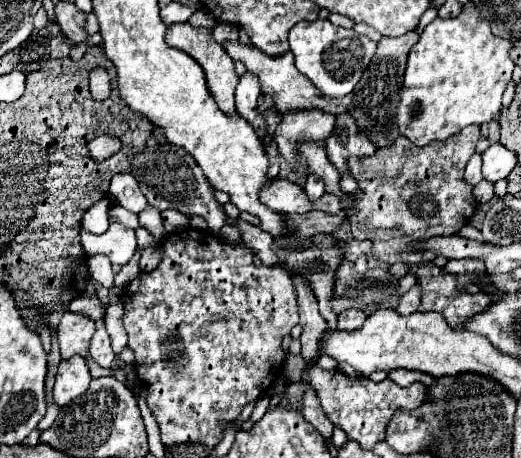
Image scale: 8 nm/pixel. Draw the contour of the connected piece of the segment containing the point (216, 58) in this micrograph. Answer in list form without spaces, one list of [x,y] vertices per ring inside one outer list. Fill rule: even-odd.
[[[172,23],[168,25],[166,29],[166,43],[170,47],[176,47],[184,53],[188,53],[190,57],[194,57],[204,73],[206,73],[206,79],[208,79],[208,87],[212,91],[212,95],[216,97],[216,103],[220,105],[220,109],[224,113],[234,113],[236,107],[234,107],[234,89],[236,89],[236,83],[238,83],[238,75],[234,71],[234,61],[232,57],[228,57],[228,53],[222,49],[222,45],[218,45],[212,37],[212,31],[208,29],[202,29],[202,27],[192,27],[186,23]]]

